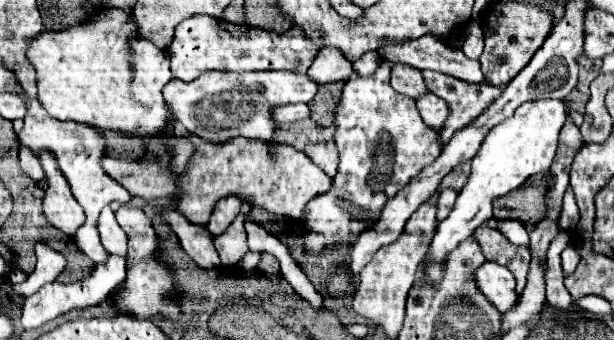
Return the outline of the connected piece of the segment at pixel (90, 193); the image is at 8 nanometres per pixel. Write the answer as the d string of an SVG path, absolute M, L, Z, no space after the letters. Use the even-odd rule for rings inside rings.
M33 99L31 103L27 103L25 125L23 125L23 129L17 137L19 137L19 143L29 147L33 153L37 153L41 149L49 149L57 155L59 169L67 177L67 183L71 187L73 197L81 203L81 207L87 213L85 225L75 233L75 245L87 257L91 257L95 265L103 263L103 259L107 259L107 251L99 241L99 233L95 231L95 219L99 217L101 209L105 205L109 205L111 201L119 201L121 205L131 205L133 195L125 187L121 187L115 179L111 179L105 173L105 169L101 167L101 161L105 157L105 137L103 137L101 129L97 129L93 125L87 125L87 123L61 121L61 119L49 117L47 111L43 111L43 107L37 103L37 99Z

